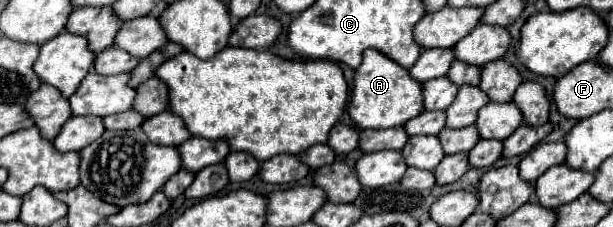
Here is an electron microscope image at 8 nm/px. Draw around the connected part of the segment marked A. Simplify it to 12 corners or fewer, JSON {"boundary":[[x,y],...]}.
{"boundary":[[363,52],[347,104],[361,130],[421,114],[421,84]]}

